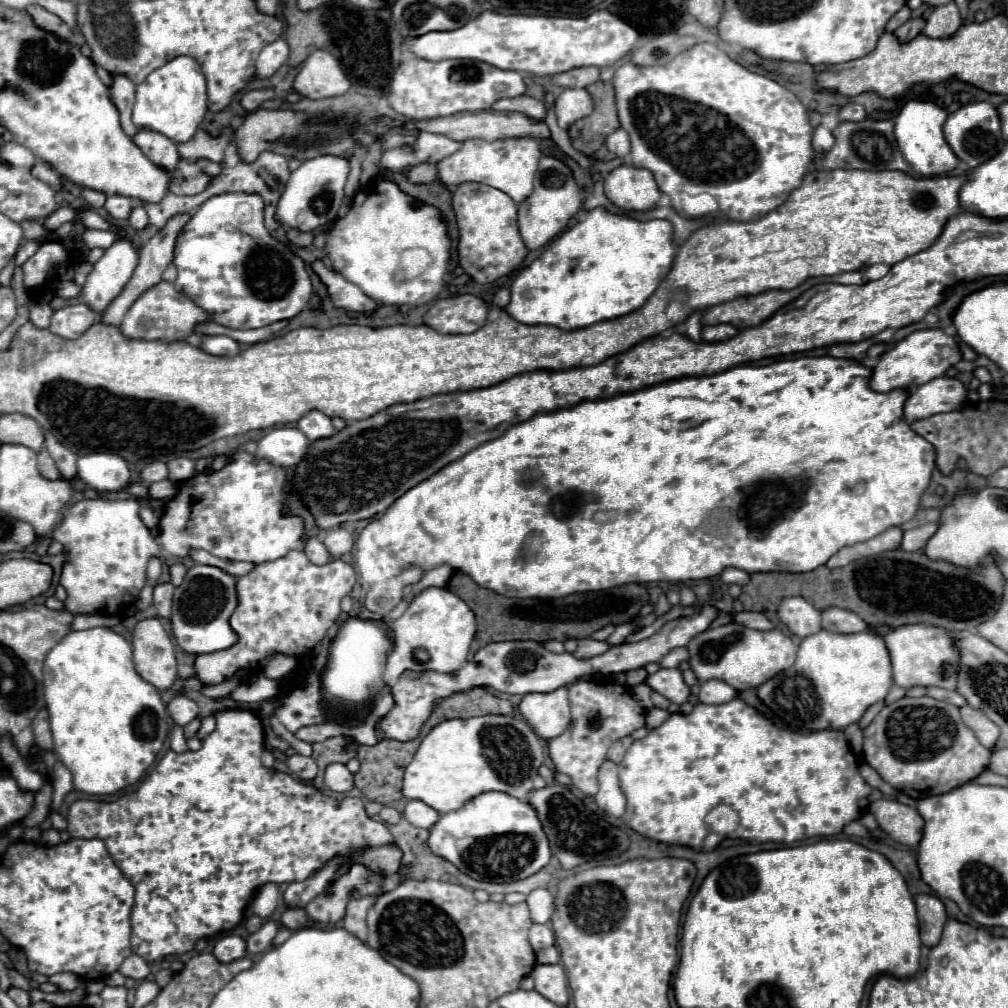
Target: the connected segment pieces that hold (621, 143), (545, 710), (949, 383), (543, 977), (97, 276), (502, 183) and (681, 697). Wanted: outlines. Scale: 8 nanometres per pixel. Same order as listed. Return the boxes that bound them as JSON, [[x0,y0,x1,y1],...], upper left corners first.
[[606,127,630,159],[518,687,570,739],[904,377,966,423],[532,965,568,1007],[82,239,138,313],[436,137,542,203],[646,669,690,705]]

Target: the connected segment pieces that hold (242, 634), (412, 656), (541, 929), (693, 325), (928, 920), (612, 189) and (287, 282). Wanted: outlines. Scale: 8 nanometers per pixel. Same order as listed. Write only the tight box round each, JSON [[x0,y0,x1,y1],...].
[[196,551,356,685],[384,587,476,689],[528,925,554,951],[686,311,702,342],[916,895,946,947],[604,165,660,211],[174,193,312,329]]

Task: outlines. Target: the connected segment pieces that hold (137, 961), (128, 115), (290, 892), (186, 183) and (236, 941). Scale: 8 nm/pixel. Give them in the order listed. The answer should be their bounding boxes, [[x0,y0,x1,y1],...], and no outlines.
[[118,955,150,979],[110,75,136,137],[284,857,346,907],[180,173,210,195],[214,935,246,963]]

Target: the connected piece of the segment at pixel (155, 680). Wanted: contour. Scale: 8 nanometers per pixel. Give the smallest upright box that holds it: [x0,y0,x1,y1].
[132,619,176,691]

